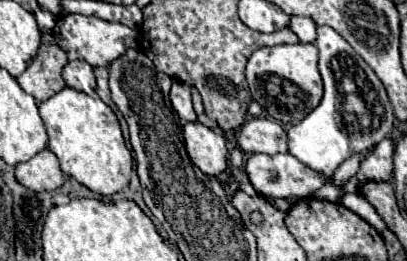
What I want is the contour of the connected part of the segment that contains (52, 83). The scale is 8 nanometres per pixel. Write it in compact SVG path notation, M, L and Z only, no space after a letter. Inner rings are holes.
M45 33L41 39L37 57L27 67L27 71L17 77L17 83L21 85L21 89L25 93L33 95L39 103L47 101L55 93L59 93L61 89L67 87L63 81L63 75L61 75L65 65L67 65L65 51L61 51L61 47L57 47L57 41L53 39L53 35Z

